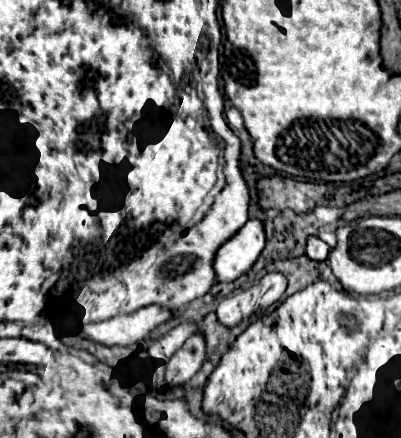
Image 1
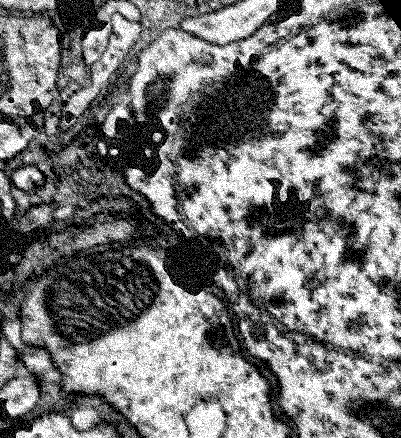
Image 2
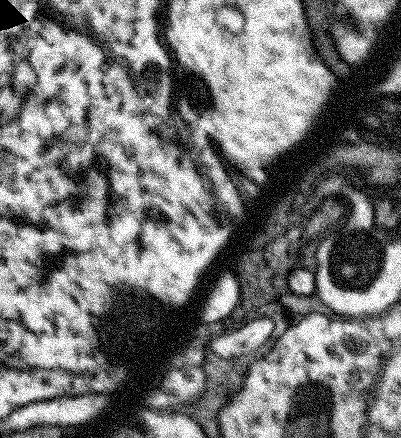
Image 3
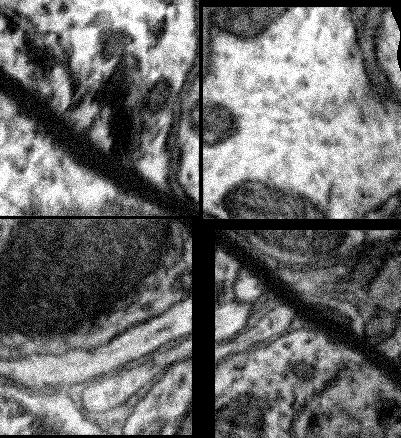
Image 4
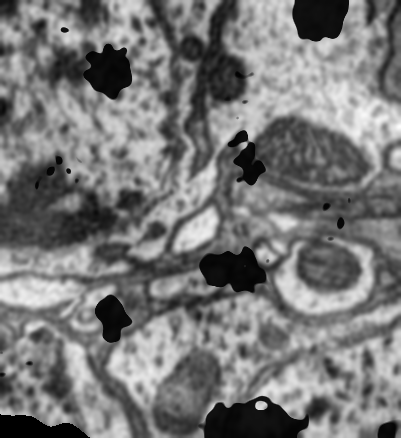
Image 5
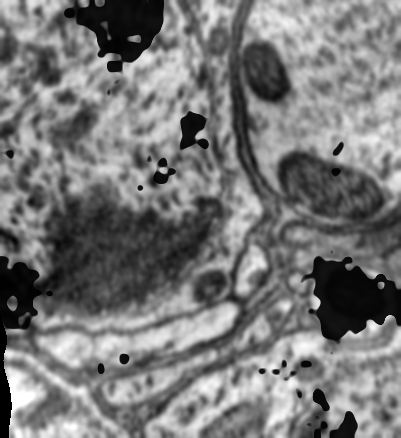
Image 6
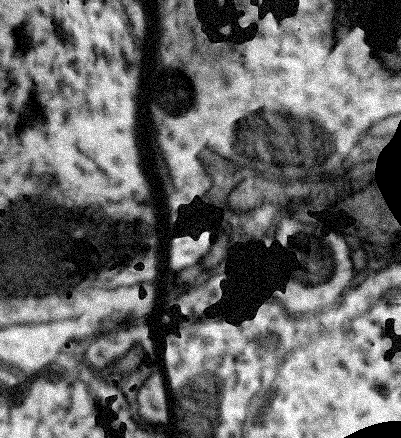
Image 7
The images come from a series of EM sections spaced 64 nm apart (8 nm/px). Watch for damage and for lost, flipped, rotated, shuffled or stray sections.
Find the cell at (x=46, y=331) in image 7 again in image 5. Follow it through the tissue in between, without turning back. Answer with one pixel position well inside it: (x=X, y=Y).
(x=27, y=292)

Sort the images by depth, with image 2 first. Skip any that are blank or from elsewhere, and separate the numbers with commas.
2, 3, 1, 5, 7, 6, 4

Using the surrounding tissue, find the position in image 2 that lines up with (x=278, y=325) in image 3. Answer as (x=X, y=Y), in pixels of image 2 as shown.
(x=47, y=135)

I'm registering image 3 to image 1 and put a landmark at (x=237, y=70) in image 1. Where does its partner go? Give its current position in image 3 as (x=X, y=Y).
(x=197, y=96)

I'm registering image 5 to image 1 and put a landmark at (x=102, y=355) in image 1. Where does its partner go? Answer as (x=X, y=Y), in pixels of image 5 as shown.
(x=4, y=314)

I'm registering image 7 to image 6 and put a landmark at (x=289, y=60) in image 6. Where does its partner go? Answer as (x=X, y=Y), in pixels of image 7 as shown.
(x=202, y=69)

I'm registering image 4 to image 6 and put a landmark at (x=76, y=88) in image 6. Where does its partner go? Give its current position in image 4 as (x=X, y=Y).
(x=4, y=120)

